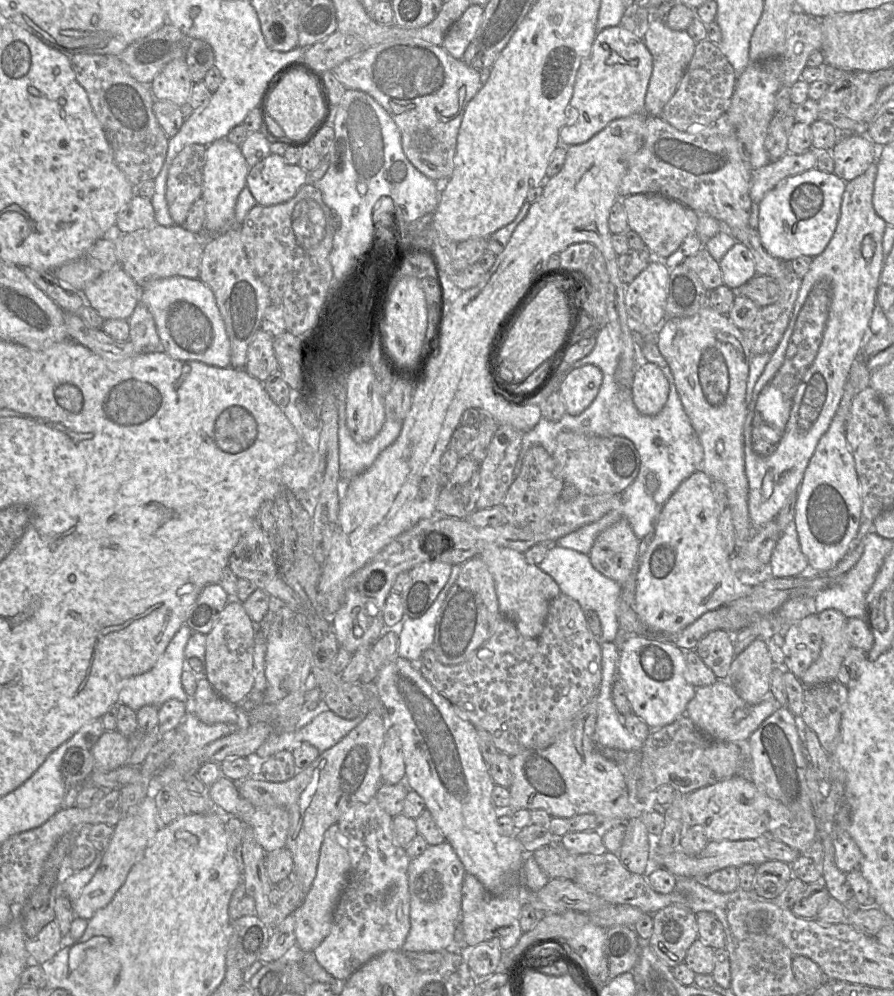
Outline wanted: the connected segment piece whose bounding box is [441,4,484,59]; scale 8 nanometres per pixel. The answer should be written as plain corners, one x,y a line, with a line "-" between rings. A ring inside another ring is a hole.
471,4
446,32
441,46
454,58
461,59
474,38
483,18
484,7

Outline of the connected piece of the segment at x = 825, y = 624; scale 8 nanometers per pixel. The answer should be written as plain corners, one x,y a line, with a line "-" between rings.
827,609
818,614
822,628
822,645
818,659
801,677
805,687
834,681
842,662
851,648
846,634
847,618
836,609

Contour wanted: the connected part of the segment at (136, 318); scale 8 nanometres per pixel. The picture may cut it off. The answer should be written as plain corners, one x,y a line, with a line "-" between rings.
139,303
132,315
126,320
129,324
129,339
142,353
161,349
161,342
152,314
148,308

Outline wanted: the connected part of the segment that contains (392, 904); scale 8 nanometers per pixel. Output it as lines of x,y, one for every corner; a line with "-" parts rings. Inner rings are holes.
373,797
369,802
348,810
337,823
350,857
350,872
333,914
331,930
313,953
318,963
338,980
347,980
359,967
381,953
402,950
409,933
410,894
407,869
411,859
404,848
393,843
392,820
393,817

